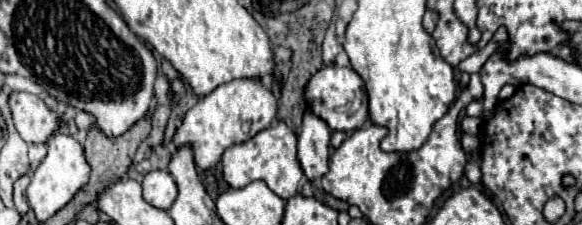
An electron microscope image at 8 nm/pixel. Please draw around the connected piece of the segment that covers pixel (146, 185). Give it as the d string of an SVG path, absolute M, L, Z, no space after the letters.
M151 171L143 179L143 199L157 209L169 209L177 197L177 185L167 171Z

